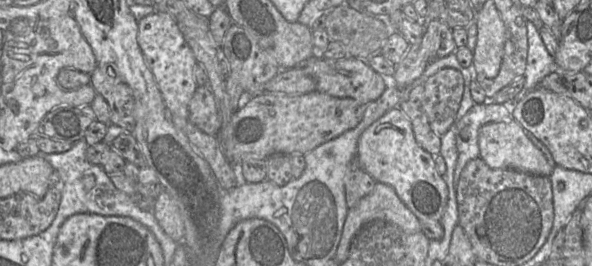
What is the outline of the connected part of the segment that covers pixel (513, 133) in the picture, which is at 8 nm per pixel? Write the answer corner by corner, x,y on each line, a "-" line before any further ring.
516,121
488,123
478,132
479,158
493,169
513,169
523,173
549,177
555,166
551,166
545,155
530,139
528,133

